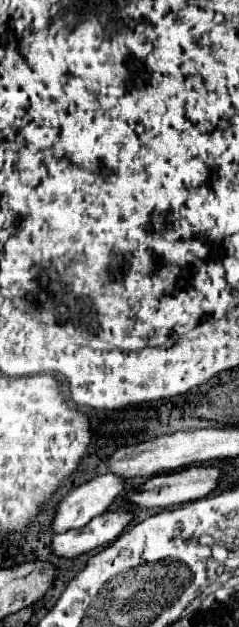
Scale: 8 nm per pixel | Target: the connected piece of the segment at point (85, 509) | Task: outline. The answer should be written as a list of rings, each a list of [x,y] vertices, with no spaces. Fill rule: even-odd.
[[[100,475],[88,483],[74,487],[58,505],[50,529],[54,535],[88,525],[96,515],[104,513],[116,495],[124,491],[126,481],[116,475]]]

